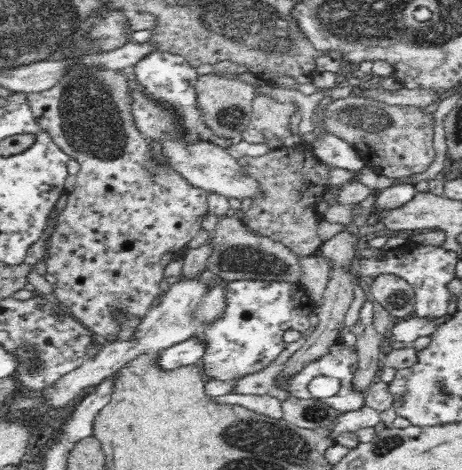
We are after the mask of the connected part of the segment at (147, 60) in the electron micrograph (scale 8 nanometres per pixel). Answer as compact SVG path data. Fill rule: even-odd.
M166 51L149 52L147 56L141 57L133 67L139 83L143 84L147 92L151 93L151 96L159 100L159 103L171 104L177 109L183 125L187 127L187 132L190 132L191 139L198 139L199 136L203 136L203 139L214 140L215 143L219 143L225 148L232 145L231 139L227 140L215 136L212 130L202 121L201 114L196 108L195 86L198 75L196 68L193 68L185 60L185 57Z

